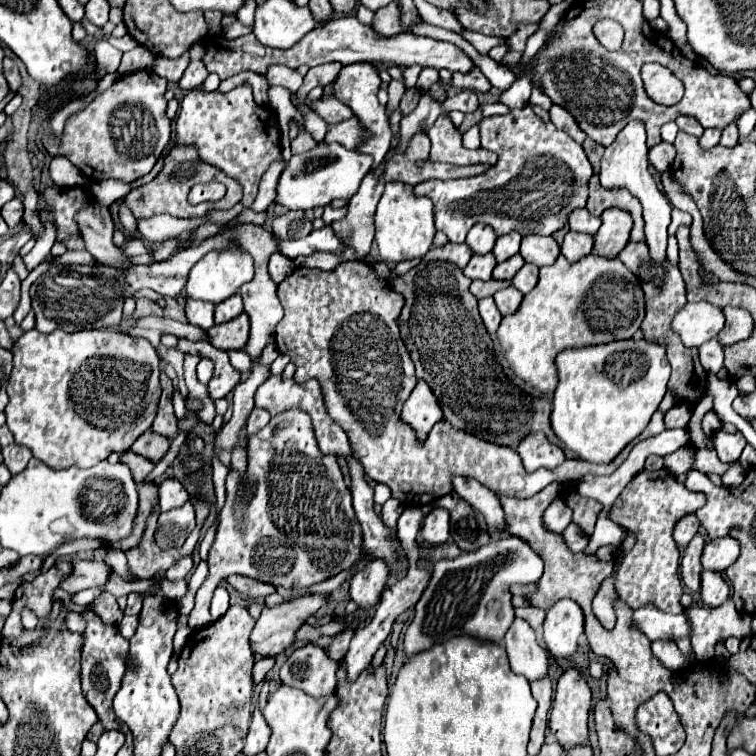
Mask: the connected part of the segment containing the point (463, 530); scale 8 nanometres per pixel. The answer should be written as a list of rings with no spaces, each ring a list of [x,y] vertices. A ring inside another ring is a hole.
[[[457,493],[437,499],[435,505],[445,507],[451,513],[451,539],[461,551],[477,551],[491,541],[485,517],[479,511],[473,511],[473,507]]]

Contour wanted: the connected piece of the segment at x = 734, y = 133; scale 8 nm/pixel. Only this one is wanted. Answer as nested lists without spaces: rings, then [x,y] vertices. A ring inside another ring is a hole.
[[[729,123],[729,127],[723,129],[723,137],[721,137],[721,145],[725,147],[733,147],[739,139],[739,131],[737,131],[737,123]]]

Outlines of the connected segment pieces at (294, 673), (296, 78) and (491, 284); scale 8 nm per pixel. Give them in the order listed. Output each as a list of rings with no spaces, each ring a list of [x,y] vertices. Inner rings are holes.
[[[309,643],[301,649],[295,649],[289,655],[285,665],[281,667],[281,683],[295,687],[295,689],[301,689],[301,691],[309,693],[311,697],[325,697],[335,691],[335,671],[337,671],[337,661],[331,661],[327,657],[325,649]]]
[[[281,65],[269,67],[267,77],[269,77],[269,83],[271,83],[271,85],[283,85],[283,87],[287,87],[289,91],[297,91],[299,85],[301,85],[301,81],[303,81],[303,77],[301,77],[299,73],[295,73],[295,71],[289,69],[289,67],[281,67]]]
[[[489,279],[489,281],[473,281],[473,283],[471,283],[471,293],[473,293],[477,299],[483,299],[483,297],[489,297],[489,295],[493,295],[495,291],[505,289],[505,287],[509,287],[509,285],[511,285],[509,281],[495,281],[495,279]]]

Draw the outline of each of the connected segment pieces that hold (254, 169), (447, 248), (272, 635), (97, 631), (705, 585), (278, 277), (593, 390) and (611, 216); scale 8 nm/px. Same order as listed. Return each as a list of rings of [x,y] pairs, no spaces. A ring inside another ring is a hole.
[[[239,85],[229,93],[203,93],[193,89],[185,95],[175,121],[177,145],[195,145],[199,157],[225,171],[243,185],[243,207],[251,207],[257,197],[257,185],[269,165],[281,159],[279,129],[271,109],[259,109],[253,101],[251,85]],[[265,117],[265,119],[261,119]]]
[[[445,243],[443,247],[433,247],[427,251],[427,255],[423,257],[425,261],[449,261],[449,263],[455,263],[457,267],[467,267],[469,259],[471,259],[473,251],[461,243],[461,245],[455,245],[455,243]]]
[[[303,595],[275,607],[263,607],[249,639],[255,661],[285,651],[293,643],[295,631],[325,603],[323,595]]]
[[[85,611],[83,617],[87,619],[87,629],[83,633],[85,645],[83,645],[83,659],[81,659],[81,681],[83,681],[83,693],[91,707],[97,711],[99,721],[105,729],[121,729],[121,721],[113,715],[113,695],[121,687],[121,679],[125,673],[123,655],[129,651],[129,641],[125,641],[115,625],[105,625],[95,613]]]
[[[701,573],[701,599],[707,607],[719,607],[723,601],[729,599],[729,585],[721,577],[721,573]]]
[[[281,253],[271,255],[271,259],[269,259],[269,275],[271,275],[271,279],[275,283],[281,283],[293,269],[295,269],[293,261],[287,259],[285,255],[281,255]]]
[[[625,339],[605,345],[571,347],[561,351],[555,363],[559,369],[559,385],[553,395],[551,427],[567,449],[579,453],[581,459],[591,463],[611,463],[621,453],[621,449],[647,427],[651,415],[657,411],[661,399],[665,397],[667,381],[671,375],[665,347],[649,343],[645,339]]]
[[[605,209],[601,215],[601,227],[595,233],[593,253],[601,257],[617,257],[629,243],[629,233],[633,227],[631,215],[625,209]]]

